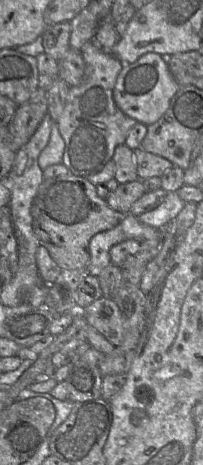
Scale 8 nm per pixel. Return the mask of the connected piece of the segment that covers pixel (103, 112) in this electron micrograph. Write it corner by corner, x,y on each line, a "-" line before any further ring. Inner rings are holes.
87,41
80,51
85,62
84,77
78,86
69,88
57,126
65,142
62,164
71,174
88,177
112,160
116,147
125,144
129,131
138,121
123,113
113,98
122,62
112,54
99,51
91,41

